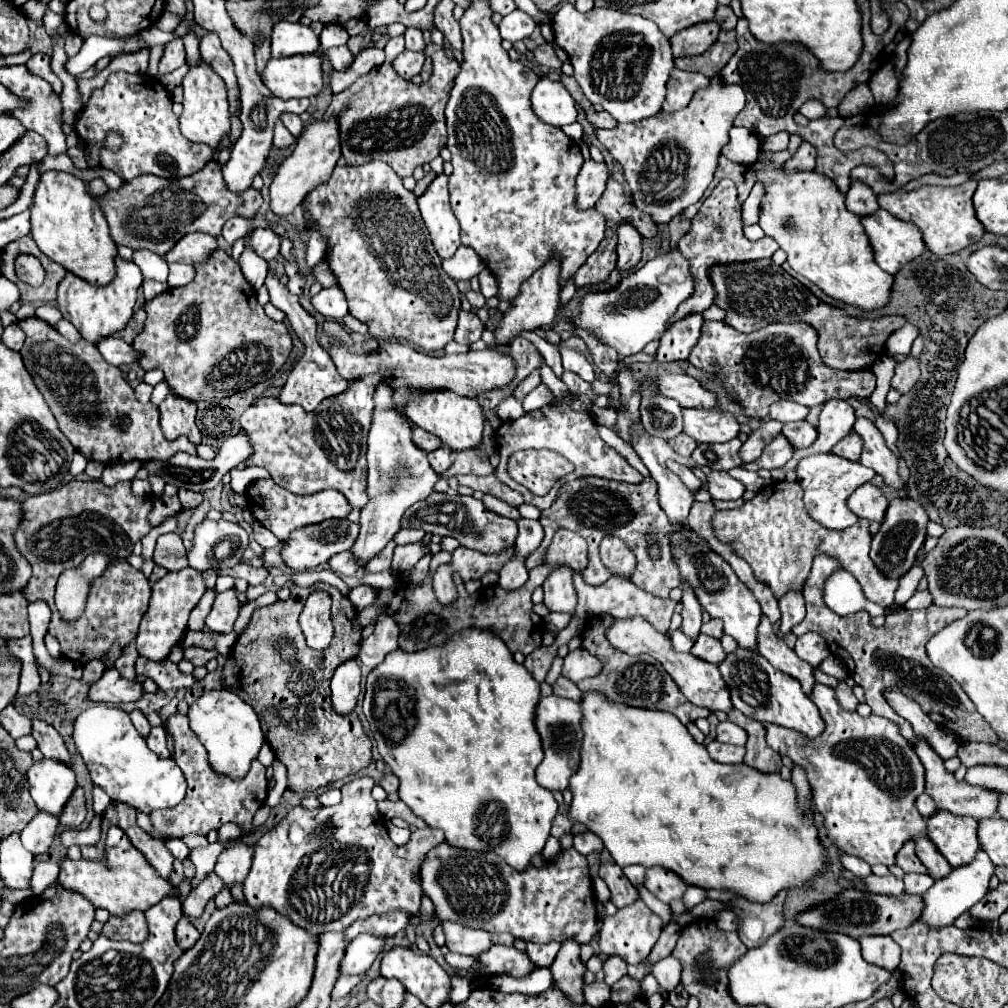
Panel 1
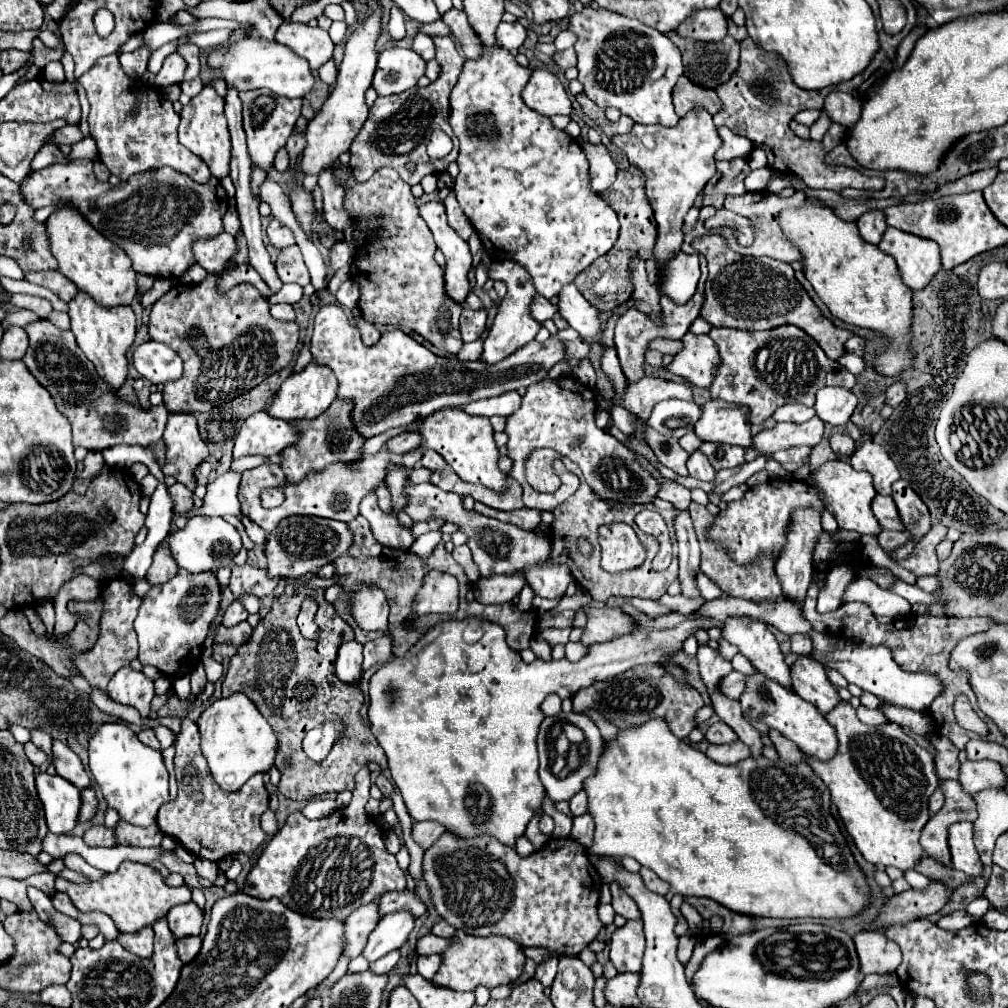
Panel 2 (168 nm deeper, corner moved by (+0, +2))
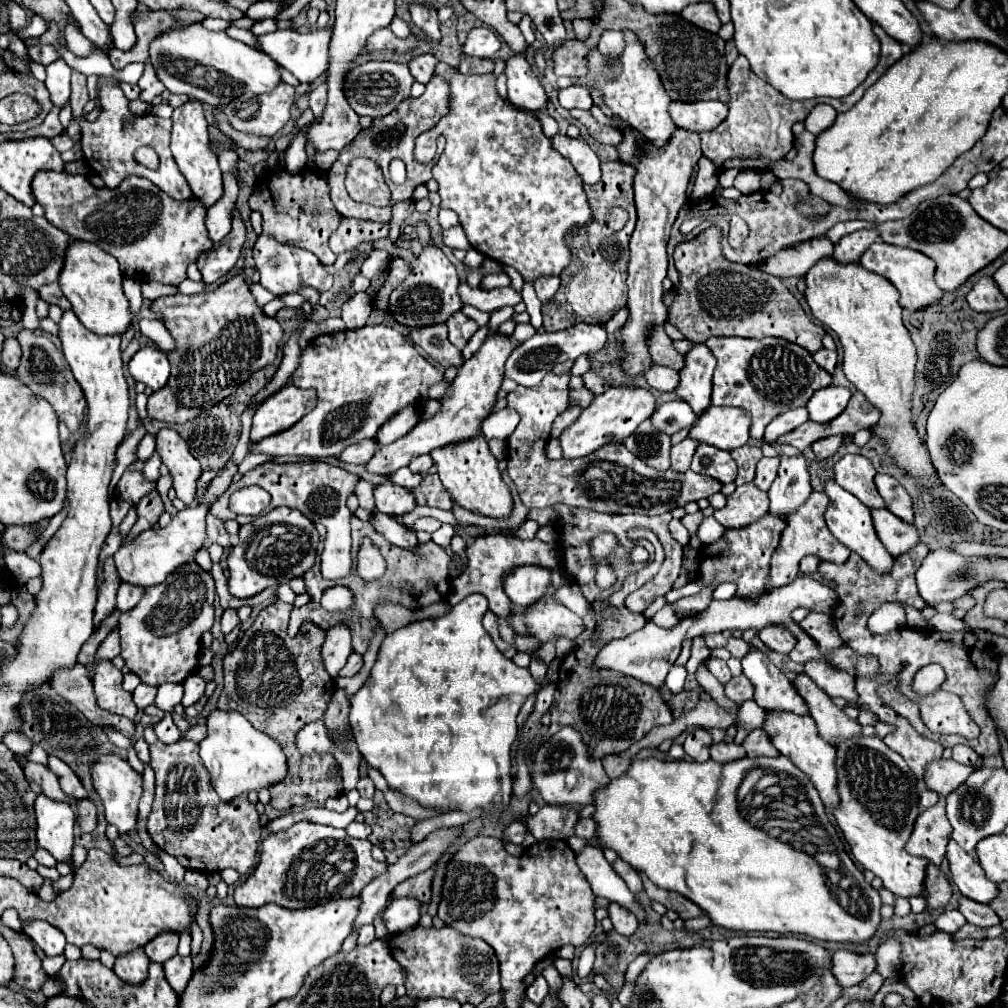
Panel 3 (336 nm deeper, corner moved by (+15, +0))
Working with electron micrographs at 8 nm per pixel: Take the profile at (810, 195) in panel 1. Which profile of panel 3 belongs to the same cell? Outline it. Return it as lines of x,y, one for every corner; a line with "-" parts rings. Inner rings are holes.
832,257
820,259
806,275
806,301
814,313
816,319
820,319
824,325
828,325
834,333
838,333
838,339
844,347
844,359
842,359
842,369
846,379
866,397
870,405
874,405
880,411
880,421
876,427
870,427
872,437
880,439
882,445
888,449
888,457
900,467
906,475
916,477
920,481
920,489
936,489
940,487
938,473
928,457
928,449
924,441
920,439
914,419
912,419
912,393
914,393
914,369
916,369
916,349
910,339
908,329
902,323
902,307
898,303
900,293
896,293
896,287
876,275
866,271
862,265
852,263
852,265
840,265

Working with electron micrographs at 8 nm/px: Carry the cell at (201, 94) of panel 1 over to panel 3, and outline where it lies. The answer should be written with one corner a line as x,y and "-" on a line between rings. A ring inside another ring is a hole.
188,101
186,105
174,109
172,115
174,129
172,129
172,155
176,159
176,165
180,173
186,177
194,197
204,205
204,209
210,209
220,197
222,197
222,171
218,167
216,155
208,147
208,123
204,117
204,109
200,101

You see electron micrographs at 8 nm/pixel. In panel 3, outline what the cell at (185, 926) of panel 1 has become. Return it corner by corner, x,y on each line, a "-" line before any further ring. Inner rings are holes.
176,955
176,957
172,957
170,961
164,963
164,973
166,973
168,983
176,991
176,995
182,995
186,985
188,985
188,981
192,979
192,973
194,973
192,959

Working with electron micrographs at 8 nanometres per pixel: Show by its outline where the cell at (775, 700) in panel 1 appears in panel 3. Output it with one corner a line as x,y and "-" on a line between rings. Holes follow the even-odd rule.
772,711
768,713
768,719
764,723
764,731
770,735
774,747
780,751
780,755
788,757
798,769
802,769
814,783
814,787
820,793
820,799
824,803
824,807
830,811
840,803
838,797
838,771
836,771
836,747
832,747
830,743
826,743
816,729
816,723
812,721
812,717
802,717
802,715
794,715
794,713
778,713

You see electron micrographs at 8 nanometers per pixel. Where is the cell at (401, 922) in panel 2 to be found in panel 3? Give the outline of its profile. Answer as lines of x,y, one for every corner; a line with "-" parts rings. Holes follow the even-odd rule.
400,897
394,899
392,905
384,913
384,921
390,933
400,933
402,929
408,929
418,923
420,919
420,907
422,903
412,897

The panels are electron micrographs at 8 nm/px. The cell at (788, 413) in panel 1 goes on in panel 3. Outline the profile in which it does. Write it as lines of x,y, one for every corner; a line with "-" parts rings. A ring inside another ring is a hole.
798,407
798,409
790,409
782,415
778,415
768,427
766,427
766,433
764,433
764,441
768,445
774,445
778,441
778,437
790,433
790,429
796,429
800,427
804,421
808,421
808,411
806,407

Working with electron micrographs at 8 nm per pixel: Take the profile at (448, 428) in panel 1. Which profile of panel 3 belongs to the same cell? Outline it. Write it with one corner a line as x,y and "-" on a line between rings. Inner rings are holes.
484,435
472,441
462,441
456,445
434,449
430,455
438,467
438,477
444,489
450,493
452,501
456,501
460,507
496,519
508,519
512,515
512,507
514,507
512,493
508,485
502,481
502,475
498,471
498,461
490,453

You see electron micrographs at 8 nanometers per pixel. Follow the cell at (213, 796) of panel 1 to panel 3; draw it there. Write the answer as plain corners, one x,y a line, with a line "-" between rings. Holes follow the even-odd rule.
146,727
144,729
144,741
150,747
150,767
154,769
156,775
156,791
154,791
154,803
148,815
148,833
152,841
164,849
168,855
176,857
178,863
188,869
188,871
200,871
200,873
218,873
228,867
236,869
240,875
246,875
254,869
256,857
258,857
258,845
262,837
262,825
260,825
260,815
256,807
248,801
246,795
236,797
230,803
224,803
216,797
208,771
204,769
204,763
200,761
198,755
198,743
180,739
178,743
164,745
154,737
154,729

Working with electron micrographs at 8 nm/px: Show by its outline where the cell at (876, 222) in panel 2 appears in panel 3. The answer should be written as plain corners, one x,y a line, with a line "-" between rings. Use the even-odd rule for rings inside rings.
862,229
862,231
854,231
846,237
842,237
842,241
834,247
834,255
832,259
846,265
846,263
856,263
862,253
880,239
878,229

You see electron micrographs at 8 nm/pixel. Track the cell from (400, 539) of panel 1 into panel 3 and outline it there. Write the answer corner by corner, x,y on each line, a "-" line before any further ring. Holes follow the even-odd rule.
422,517
422,519
418,519
418,521
414,523
414,527
416,527
416,531
426,531
426,533
434,533
436,529
440,529
440,527
442,527
442,523
440,523
438,519

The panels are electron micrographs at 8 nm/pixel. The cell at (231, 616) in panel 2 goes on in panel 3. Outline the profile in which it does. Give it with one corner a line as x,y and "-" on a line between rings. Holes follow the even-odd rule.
226,609
224,615
222,615
222,633
228,635
228,633
230,633
234,627
238,627
238,625
240,625
240,619
238,619
236,611
234,611
234,609

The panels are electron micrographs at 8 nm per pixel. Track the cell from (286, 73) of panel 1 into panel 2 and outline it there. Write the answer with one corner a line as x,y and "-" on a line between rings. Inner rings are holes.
247,37
239,43
223,45
221,49
217,49
209,55
209,65
215,71
219,71
219,75
225,79
225,83
235,85
239,91
267,87
275,95
293,99
293,97
305,97
307,93
311,93
311,89
315,85
315,77
313,77
311,69
307,67
307,61
277,41
267,43
267,41

